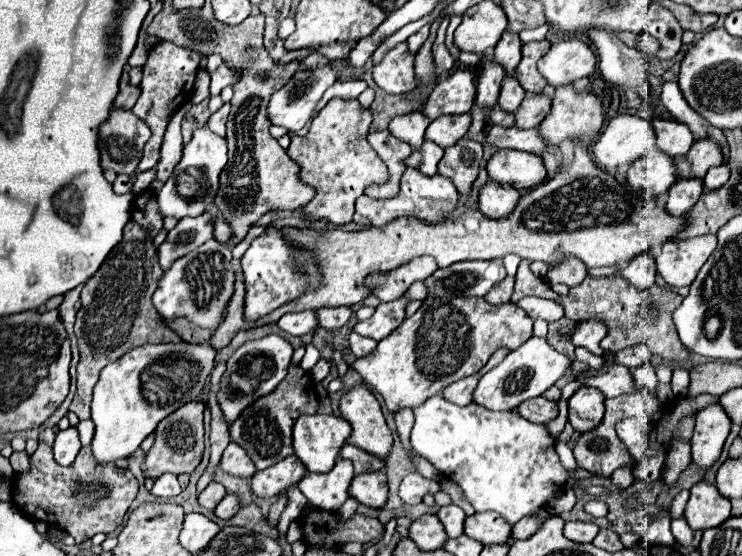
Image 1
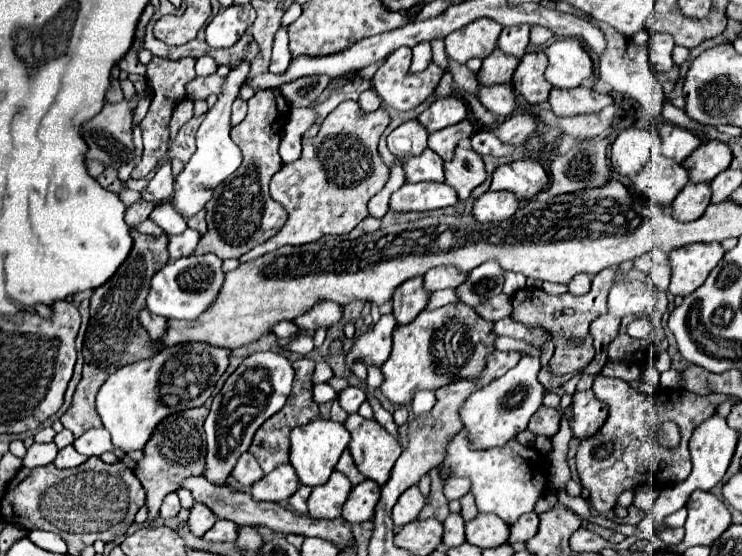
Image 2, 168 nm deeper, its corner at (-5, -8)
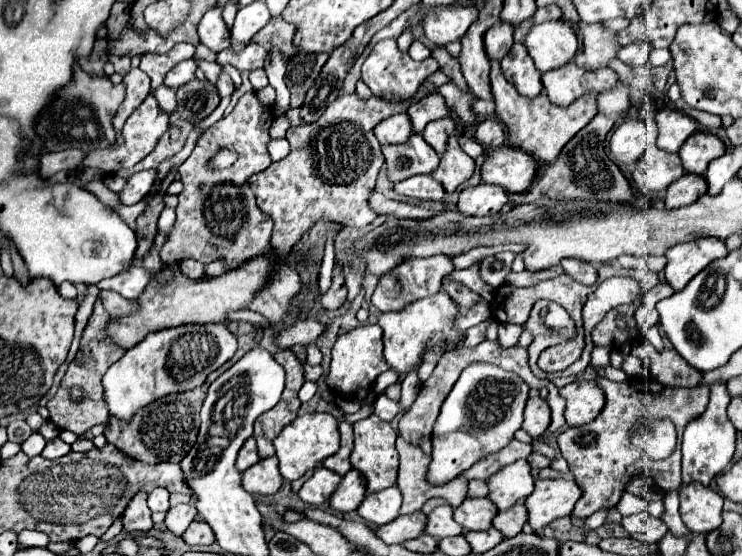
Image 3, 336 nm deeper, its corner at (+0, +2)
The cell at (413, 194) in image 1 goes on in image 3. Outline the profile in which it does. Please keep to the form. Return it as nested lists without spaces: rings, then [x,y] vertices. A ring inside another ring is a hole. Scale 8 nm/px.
[[[410,176],[398,184],[394,184],[394,192],[402,196],[412,196],[420,200],[442,200],[446,190],[440,182],[430,176]]]

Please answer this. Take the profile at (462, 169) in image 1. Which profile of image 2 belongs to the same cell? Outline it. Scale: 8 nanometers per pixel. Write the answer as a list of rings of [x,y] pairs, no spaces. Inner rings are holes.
[[[455,148],[451,162],[445,162],[445,184],[449,184],[461,202],[465,202],[473,188],[485,182],[485,164],[479,154],[467,148]]]

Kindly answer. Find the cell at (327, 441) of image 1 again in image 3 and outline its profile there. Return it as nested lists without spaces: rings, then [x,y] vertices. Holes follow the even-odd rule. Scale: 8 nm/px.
[[[312,412],[312,414],[304,414],[298,416],[296,420],[292,420],[288,426],[284,426],[284,430],[276,436],[274,440],[274,448],[276,448],[276,456],[280,460],[280,474],[286,480],[298,480],[300,476],[304,476],[308,470],[316,470],[324,458],[332,456],[338,448],[340,448],[340,432],[338,432],[338,418],[334,418],[332,414],[322,414],[322,412]]]

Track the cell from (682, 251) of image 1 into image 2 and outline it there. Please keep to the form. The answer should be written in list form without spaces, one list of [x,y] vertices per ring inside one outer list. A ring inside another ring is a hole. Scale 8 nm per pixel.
[[[719,242],[689,244],[673,250],[669,254],[673,266],[669,292],[673,296],[689,296],[707,280],[709,272],[719,264],[723,256],[725,250]]]

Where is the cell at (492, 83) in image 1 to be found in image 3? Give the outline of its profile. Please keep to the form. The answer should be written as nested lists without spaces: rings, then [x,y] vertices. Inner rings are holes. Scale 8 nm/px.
[[[496,22],[484,38],[486,44],[486,54],[490,60],[502,60],[510,48],[512,48],[512,26],[504,24],[504,22]]]

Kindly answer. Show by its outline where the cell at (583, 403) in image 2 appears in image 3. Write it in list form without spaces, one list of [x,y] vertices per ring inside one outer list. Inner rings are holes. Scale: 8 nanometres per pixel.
[[[572,382],[560,388],[560,396],[566,400],[566,424],[584,426],[592,422],[604,408],[604,392],[596,382]]]

